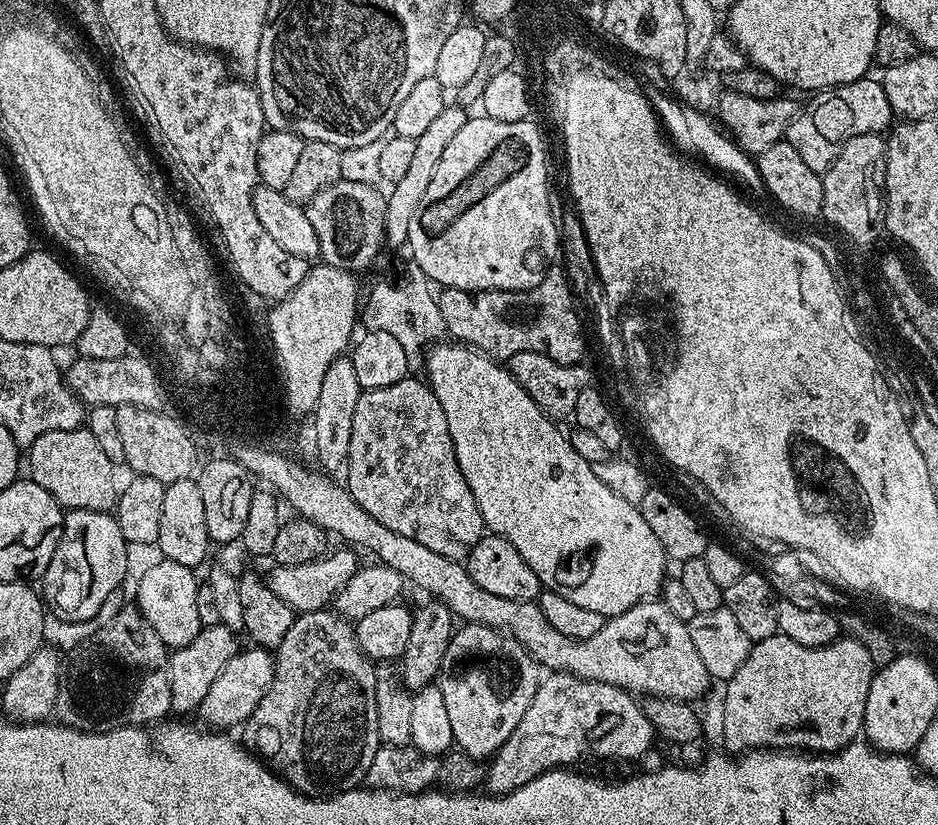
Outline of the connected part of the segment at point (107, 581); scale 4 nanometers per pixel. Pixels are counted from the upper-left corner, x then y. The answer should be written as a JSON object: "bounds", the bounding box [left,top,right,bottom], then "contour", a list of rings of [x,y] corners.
{"bounds":[42,508,128,623],"contour":[[[74,508],[65,511],[64,529],[60,535],[58,546],[54,550],[54,558],[50,558],[50,566],[46,566],[42,577],[42,599],[47,611],[57,621],[80,623],[92,619],[102,609],[102,602],[125,583],[126,550],[128,541],[122,538],[122,526],[118,526],[112,512],[95,512]]]}

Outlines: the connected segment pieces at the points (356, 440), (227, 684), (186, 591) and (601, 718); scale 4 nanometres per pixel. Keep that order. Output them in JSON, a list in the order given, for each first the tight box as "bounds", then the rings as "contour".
[{"bounds":[346,378,486,561],"contour":[[[409,378],[402,382],[394,382],[394,386],[382,386],[361,391],[358,406],[354,406],[354,418],[350,430],[350,450],[346,465],[347,472],[348,493],[352,495],[354,502],[358,502],[358,506],[362,506],[362,510],[366,510],[366,514],[370,514],[370,518],[378,518],[378,522],[382,522],[382,526],[386,526],[398,534],[406,534],[406,538],[414,538],[414,542],[422,542],[422,546],[434,550],[434,554],[442,554],[451,560],[463,561],[468,557],[474,545],[486,535],[484,519],[478,510],[478,502],[474,502],[474,494],[470,490],[470,486],[458,466],[458,458],[454,454],[454,442],[450,438],[450,426],[446,424],[446,414],[442,414],[442,402],[438,402],[438,398],[423,379]]]},{"bounds":[198,646,275,730],"contour":[[[248,646],[245,652],[244,649],[237,651],[236,656],[226,662],[222,674],[214,678],[214,686],[206,690],[206,698],[202,698],[198,716],[201,716],[205,720],[203,723],[212,730],[232,730],[228,728],[234,727],[235,724],[236,727],[243,725],[244,721],[250,718],[250,714],[254,714],[254,706],[262,702],[274,678],[275,669],[274,656],[269,649]]]},{"bounds":[134,560,201,650],"contour":[[[163,560],[158,566],[153,567],[142,579],[134,584],[136,590],[135,607],[154,626],[154,634],[162,638],[162,642],[169,648],[175,650],[182,646],[190,646],[194,638],[198,638],[201,630],[201,622],[198,618],[198,598],[196,590],[198,587],[197,573],[186,566],[178,566],[178,562]]]},{"bounds":[483,671,654,796],"contour":[[[549,671],[541,679],[534,694],[534,702],[522,714],[514,734],[502,742],[502,746],[491,757],[486,768],[483,787],[493,796],[505,796],[538,778],[544,772],[563,769],[565,766],[576,766],[579,760],[596,760],[602,762],[609,755],[629,756],[633,762],[639,761],[652,748],[654,731],[646,714],[643,713],[637,697],[618,686],[606,682],[594,682],[569,672]]]}]

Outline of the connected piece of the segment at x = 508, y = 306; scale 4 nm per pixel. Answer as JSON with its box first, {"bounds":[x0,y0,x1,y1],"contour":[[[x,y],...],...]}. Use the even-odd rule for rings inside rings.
{"bounds":[438,271,585,364],"contour":[[[558,271],[551,272],[544,284],[528,296],[445,288],[438,299],[445,333],[453,341],[477,348],[497,362],[506,362],[514,354],[523,352],[546,354],[559,364],[578,364],[585,359],[584,328],[576,313],[578,300],[568,277],[563,277]]]}

